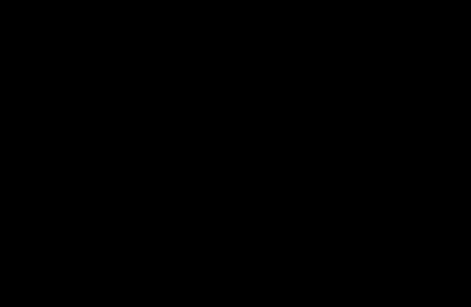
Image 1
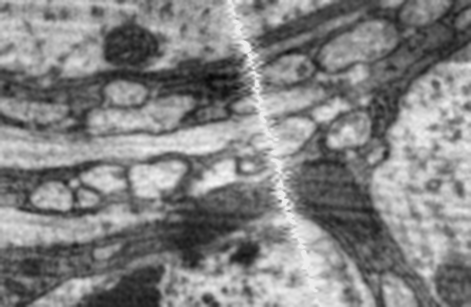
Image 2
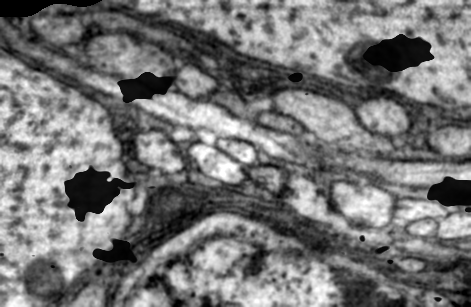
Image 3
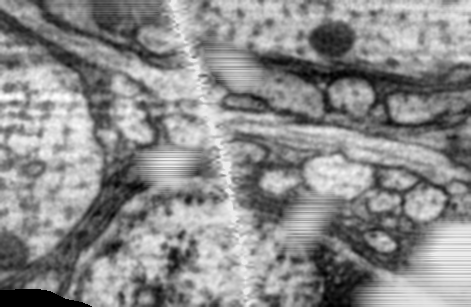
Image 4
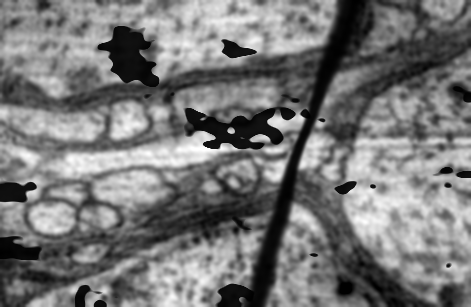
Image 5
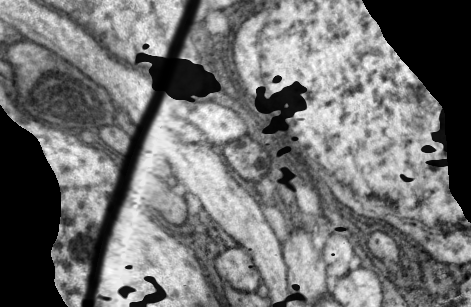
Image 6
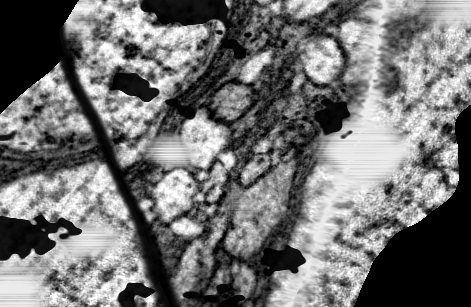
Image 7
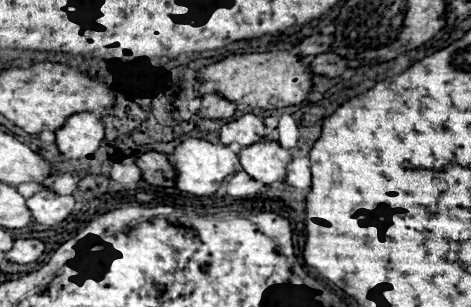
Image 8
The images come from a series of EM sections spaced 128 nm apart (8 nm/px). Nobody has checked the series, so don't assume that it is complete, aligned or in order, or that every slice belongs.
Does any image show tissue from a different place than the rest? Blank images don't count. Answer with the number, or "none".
none

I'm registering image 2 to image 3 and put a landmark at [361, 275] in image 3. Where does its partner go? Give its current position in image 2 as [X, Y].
[137, 264]

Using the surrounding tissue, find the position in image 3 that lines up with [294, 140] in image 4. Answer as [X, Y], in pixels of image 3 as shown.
[332, 167]

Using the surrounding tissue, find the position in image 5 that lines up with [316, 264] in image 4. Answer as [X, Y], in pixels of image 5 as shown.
[171, 279]

